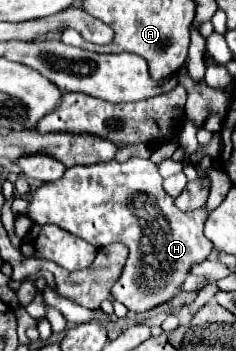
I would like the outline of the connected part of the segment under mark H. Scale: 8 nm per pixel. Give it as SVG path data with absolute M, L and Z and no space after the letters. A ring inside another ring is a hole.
M129 158L127 162L99 162L95 166L71 166L61 180L47 182L29 194L27 216L37 224L57 224L63 230L87 240L96 248L122 243L129 248L129 258L123 266L123 274L111 288L111 296L125 304L131 312L147 312L175 298L181 292L191 266L207 260L213 244L203 234L207 212L203 208L195 212L181 212L173 198L163 190L163 178L151 160Z

